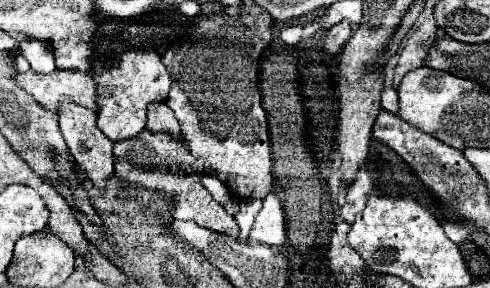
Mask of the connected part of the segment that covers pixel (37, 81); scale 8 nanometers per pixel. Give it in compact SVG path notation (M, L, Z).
M33 70L17 74L17 86L27 90L27 94L41 104L41 108L55 114L61 112L61 102L69 98L85 106L87 110L99 110L99 86L87 72L75 70L55 70L51 74L37 74Z

